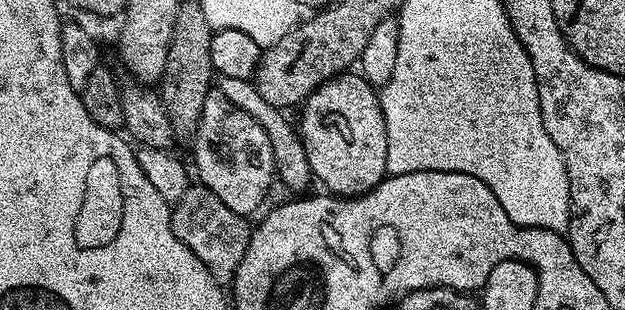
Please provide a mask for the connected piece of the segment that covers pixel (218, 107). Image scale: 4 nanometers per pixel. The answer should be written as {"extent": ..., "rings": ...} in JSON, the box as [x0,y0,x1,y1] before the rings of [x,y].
{"extent":[195,92,276,216],"rings":[[[213,92],[206,96],[206,104],[202,104],[195,142],[196,170],[200,173],[202,185],[214,192],[232,212],[252,216],[274,183],[276,168],[270,138],[263,131],[262,124],[232,104],[226,96]]]}

